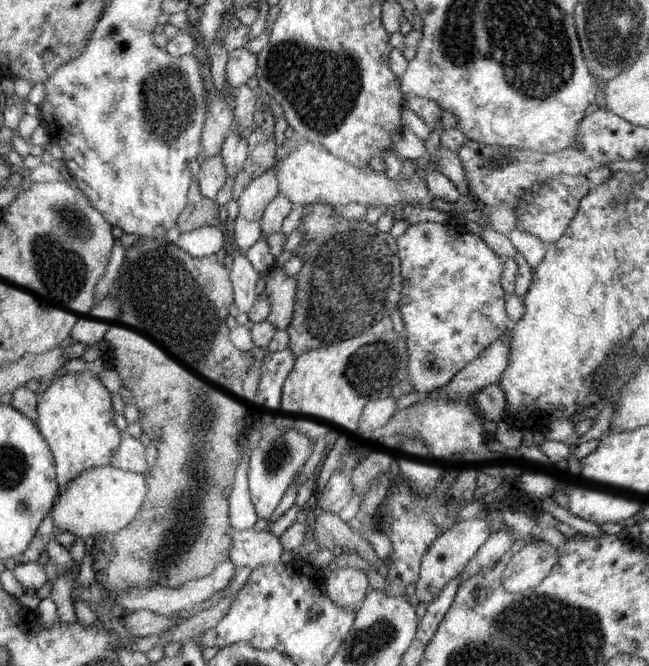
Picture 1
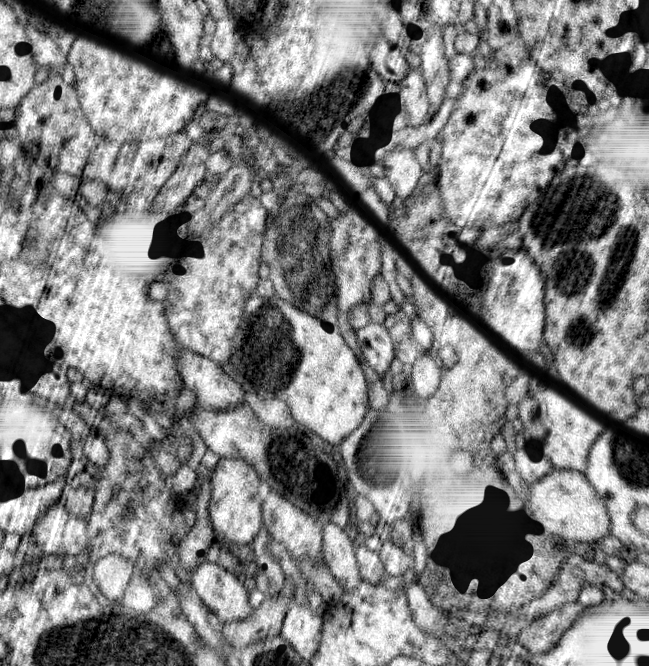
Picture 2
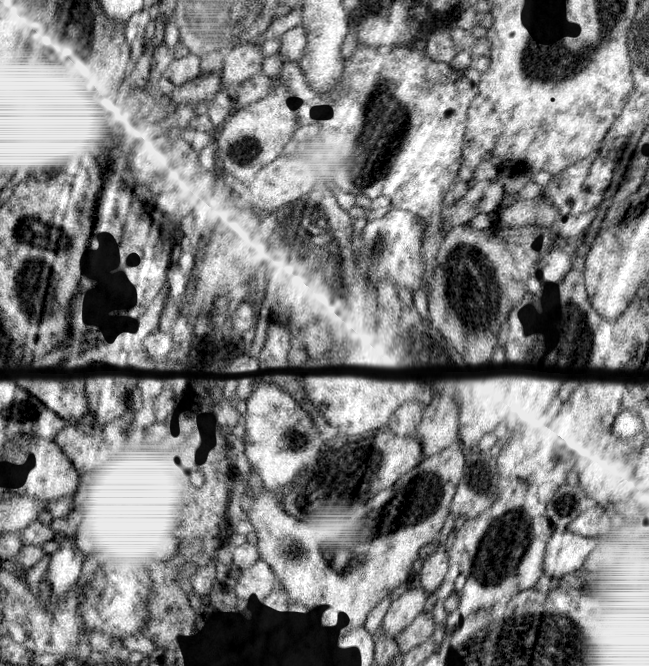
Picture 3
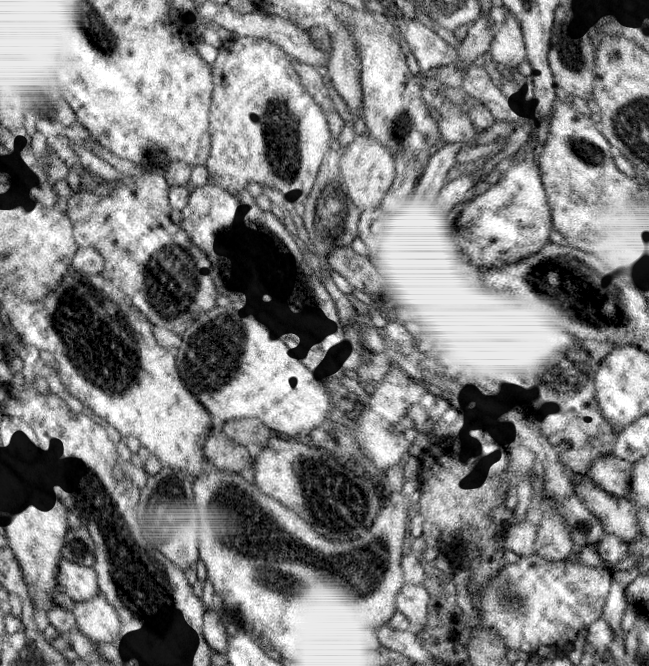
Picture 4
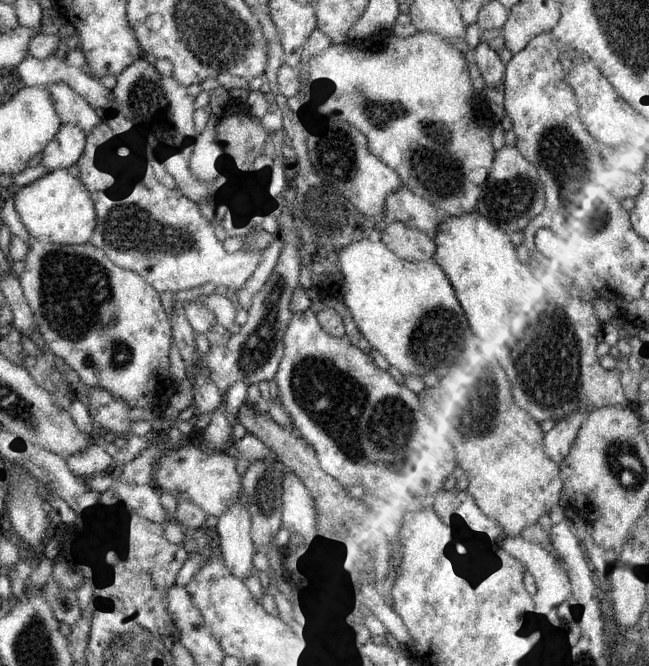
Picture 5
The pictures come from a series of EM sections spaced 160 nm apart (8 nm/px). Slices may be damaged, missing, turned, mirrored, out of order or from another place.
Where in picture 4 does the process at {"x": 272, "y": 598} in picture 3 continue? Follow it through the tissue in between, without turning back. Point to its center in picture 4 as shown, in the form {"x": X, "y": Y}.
{"x": 405, "y": 642}

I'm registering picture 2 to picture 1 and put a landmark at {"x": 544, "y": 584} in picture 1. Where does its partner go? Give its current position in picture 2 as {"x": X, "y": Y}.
{"x": 106, "y": 603}

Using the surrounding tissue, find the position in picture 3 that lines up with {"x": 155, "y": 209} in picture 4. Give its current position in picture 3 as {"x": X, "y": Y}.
{"x": 505, "y": 218}

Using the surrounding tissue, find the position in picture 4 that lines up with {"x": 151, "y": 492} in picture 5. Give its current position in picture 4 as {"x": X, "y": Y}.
{"x": 444, "y": 153}

